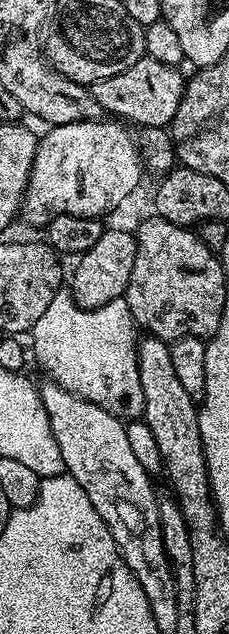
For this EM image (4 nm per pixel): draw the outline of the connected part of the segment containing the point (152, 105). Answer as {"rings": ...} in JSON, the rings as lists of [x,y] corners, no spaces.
{"rings":[[[144,56],[127,67],[127,71],[119,71],[119,75],[96,81],[91,92],[110,118],[120,119],[130,126],[165,129],[172,126],[175,111],[179,111],[179,103],[183,99],[186,78],[181,77],[181,71],[167,63],[159,63],[159,59]]]}

